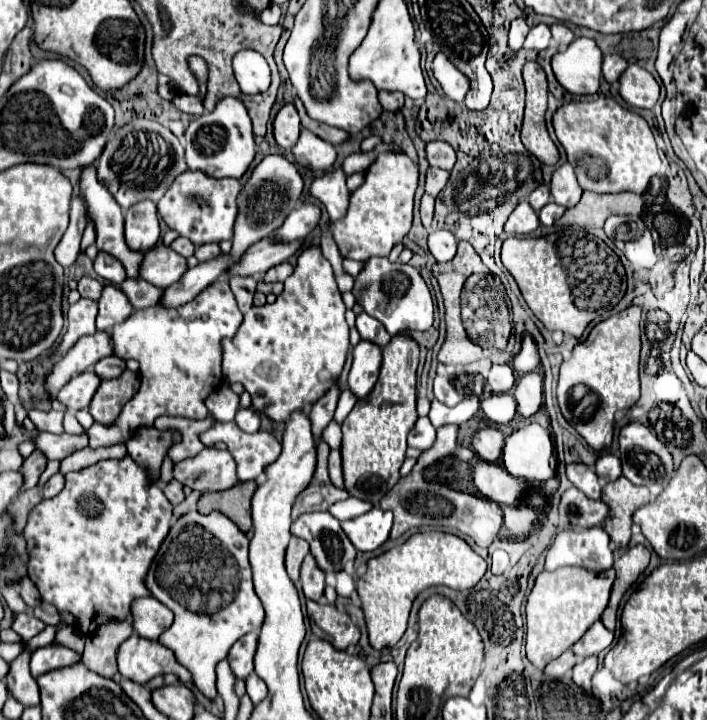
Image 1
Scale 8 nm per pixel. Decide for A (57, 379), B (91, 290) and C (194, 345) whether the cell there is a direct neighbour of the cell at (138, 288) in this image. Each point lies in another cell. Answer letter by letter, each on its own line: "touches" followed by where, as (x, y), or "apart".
A: apart
B: apart
C: touches (144, 308)

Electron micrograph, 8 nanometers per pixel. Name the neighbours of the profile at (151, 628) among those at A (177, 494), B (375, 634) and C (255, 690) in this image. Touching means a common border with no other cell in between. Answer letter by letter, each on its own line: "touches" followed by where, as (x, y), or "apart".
A: apart
B: apart
C: apart

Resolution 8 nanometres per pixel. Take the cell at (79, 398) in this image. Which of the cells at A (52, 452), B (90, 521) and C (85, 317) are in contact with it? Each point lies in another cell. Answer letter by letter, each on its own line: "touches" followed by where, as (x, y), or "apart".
A: apart
B: apart
C: apart

